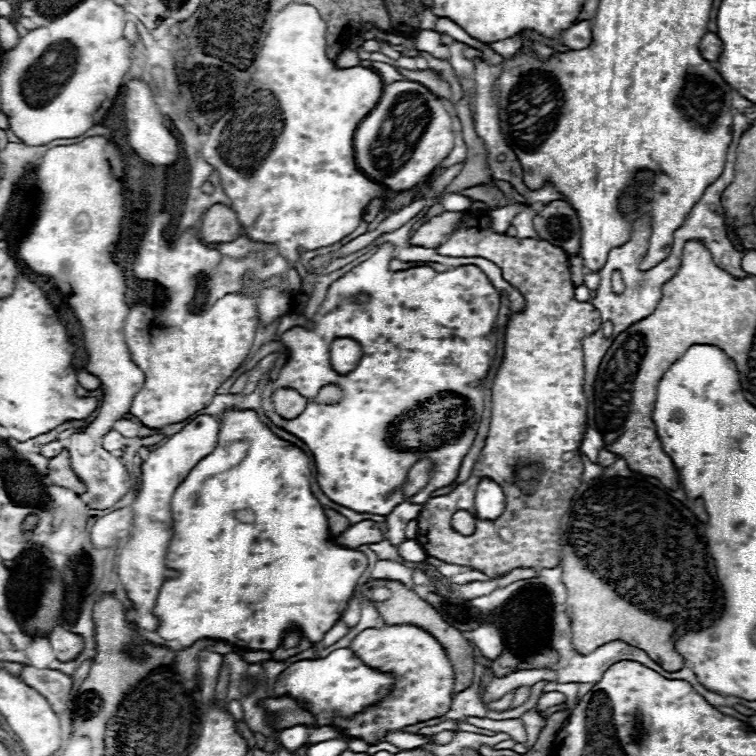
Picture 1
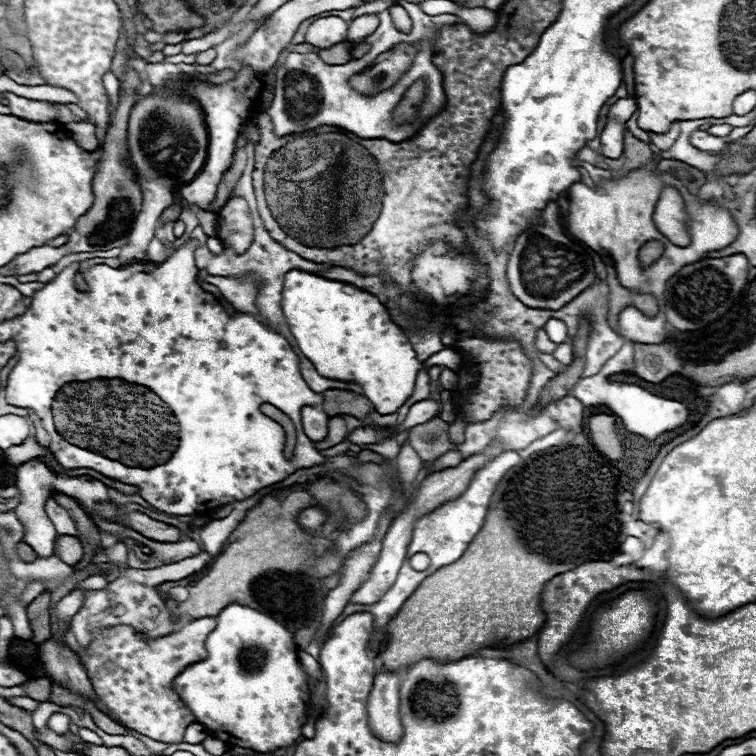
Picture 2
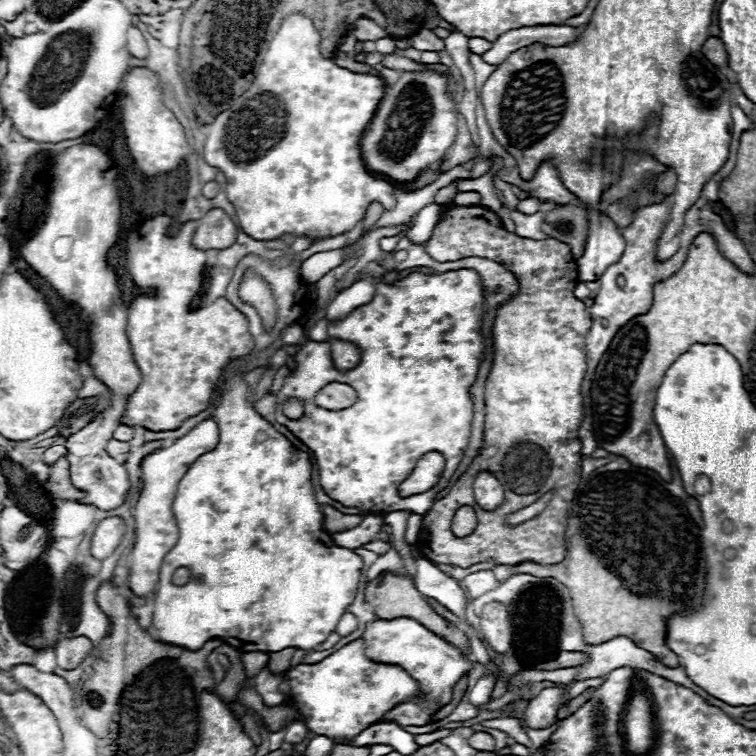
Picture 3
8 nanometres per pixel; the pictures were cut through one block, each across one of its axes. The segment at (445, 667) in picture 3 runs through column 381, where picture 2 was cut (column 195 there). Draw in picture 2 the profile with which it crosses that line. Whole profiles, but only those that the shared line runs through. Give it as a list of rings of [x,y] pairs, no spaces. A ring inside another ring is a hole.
[[[214,616],[192,620],[182,630],[162,638],[148,638],[136,634],[132,628],[124,630],[124,626],[98,628],[92,634],[92,642],[84,648],[84,652],[78,652],[76,656],[84,666],[98,698],[102,700],[106,710],[112,712],[118,724],[136,730],[152,740],[178,744],[182,742],[186,726],[196,720],[188,706],[184,706],[184,702],[180,702],[180,696],[172,690],[172,678],[176,678],[176,674],[180,674],[184,666],[190,666],[192,662],[200,662],[200,658],[204,658],[204,638],[214,628]]]

